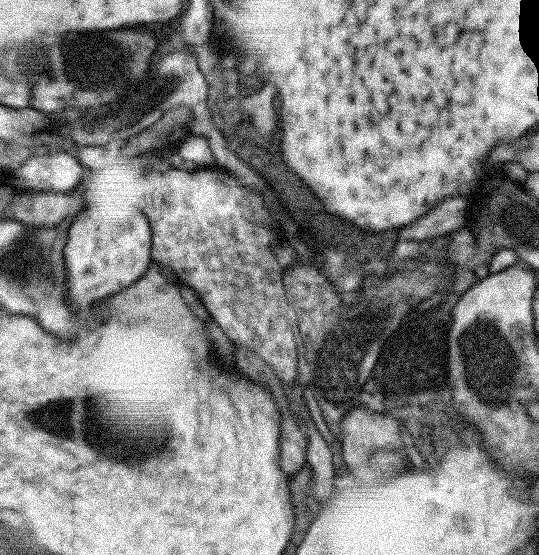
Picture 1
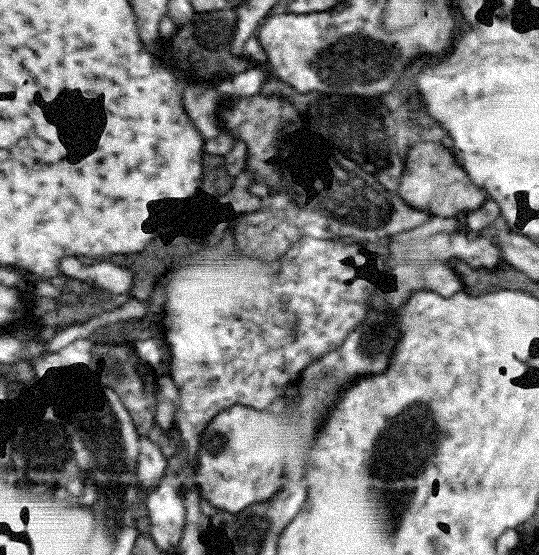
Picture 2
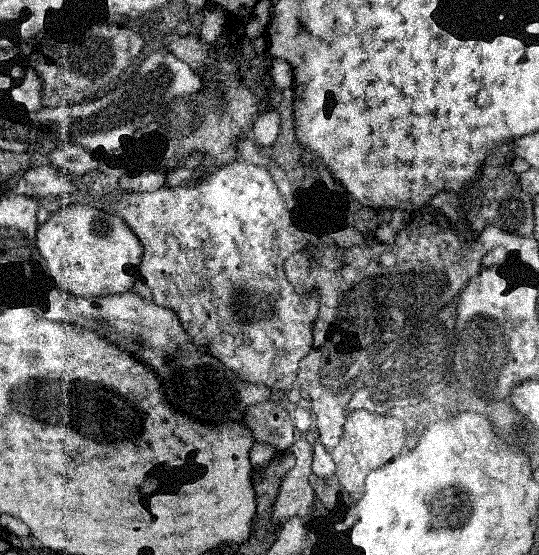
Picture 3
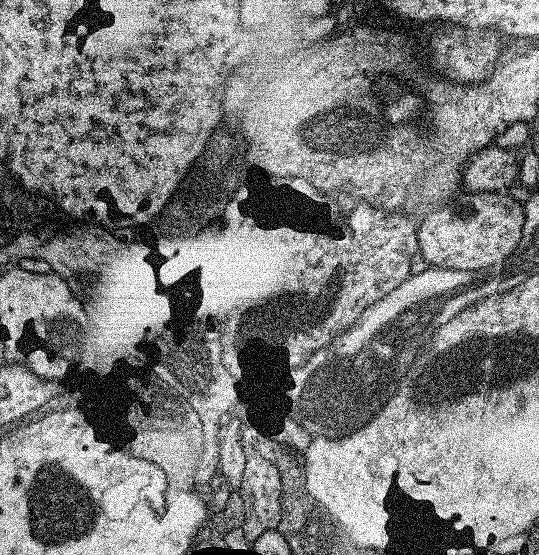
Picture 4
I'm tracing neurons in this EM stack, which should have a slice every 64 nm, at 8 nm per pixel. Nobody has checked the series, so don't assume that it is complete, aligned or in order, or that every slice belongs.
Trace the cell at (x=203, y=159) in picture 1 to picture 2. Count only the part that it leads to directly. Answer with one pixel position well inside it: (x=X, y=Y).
(x=149, y=351)

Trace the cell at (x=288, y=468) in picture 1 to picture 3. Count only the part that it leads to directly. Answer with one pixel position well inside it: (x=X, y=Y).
(x=260, y=454)

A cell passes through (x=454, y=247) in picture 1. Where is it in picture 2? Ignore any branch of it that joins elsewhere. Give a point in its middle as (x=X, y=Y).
(x=241, y=85)

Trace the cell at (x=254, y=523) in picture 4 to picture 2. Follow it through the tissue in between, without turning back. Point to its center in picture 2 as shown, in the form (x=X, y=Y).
(x=482, y=254)

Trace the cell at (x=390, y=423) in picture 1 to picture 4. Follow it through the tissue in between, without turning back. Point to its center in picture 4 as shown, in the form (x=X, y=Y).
(x=169, y=448)

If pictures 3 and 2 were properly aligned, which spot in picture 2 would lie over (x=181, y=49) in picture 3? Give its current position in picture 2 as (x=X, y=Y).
(x=38, y=360)

